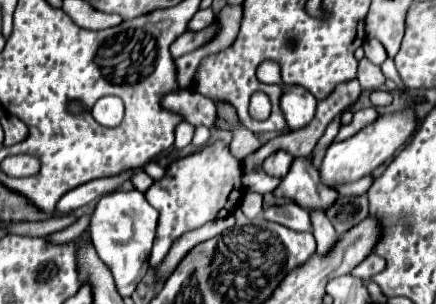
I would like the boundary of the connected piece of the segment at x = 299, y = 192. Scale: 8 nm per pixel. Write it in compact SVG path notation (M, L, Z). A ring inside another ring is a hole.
M294 160L288 176L278 184L272 192L276 198L292 198L298 206L312 212L312 208L320 208L326 212L336 204L340 194L332 188L326 188L318 180L318 170L304 160Z

